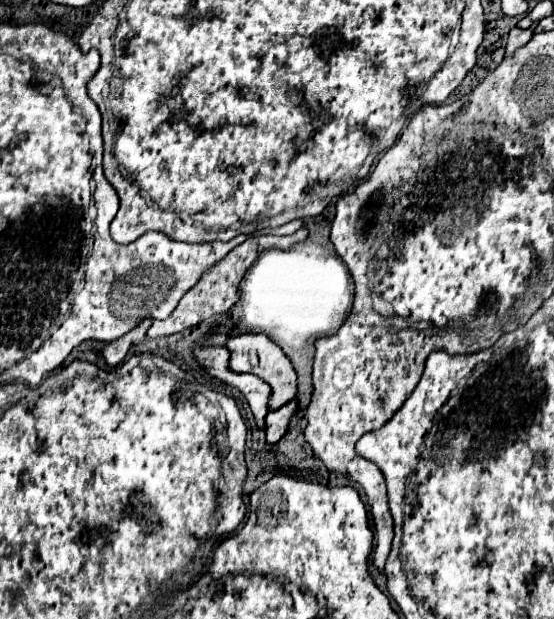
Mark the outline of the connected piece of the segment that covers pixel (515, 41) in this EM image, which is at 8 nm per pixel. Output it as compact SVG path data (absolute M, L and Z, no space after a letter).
M512 28L512 30L510 30L510 36L508 36L508 44L506 44L506 56L512 56L518 48L526 46L526 44L530 42L532 34L534 34L534 32L532 32L532 28L528 28L528 30Z

